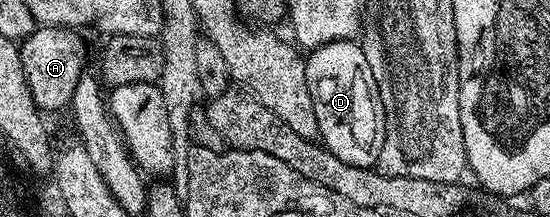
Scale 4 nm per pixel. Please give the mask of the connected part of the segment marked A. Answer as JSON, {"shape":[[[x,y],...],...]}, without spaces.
{"shape":[[[37,26],[19,45],[22,70],[30,86],[30,94],[39,106],[41,113],[67,109],[72,102],[74,86],[78,86],[81,76],[85,75],[84,40],[79,31],[71,28],[50,28]]]}

